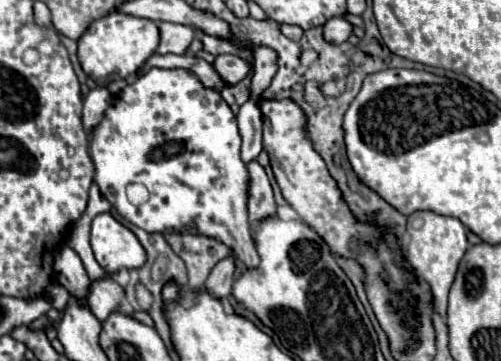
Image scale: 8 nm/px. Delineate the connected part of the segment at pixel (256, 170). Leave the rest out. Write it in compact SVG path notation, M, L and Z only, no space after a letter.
M258 162L248 164L248 174L248 220L250 224L256 224L260 220L276 216L276 202L268 176Z

